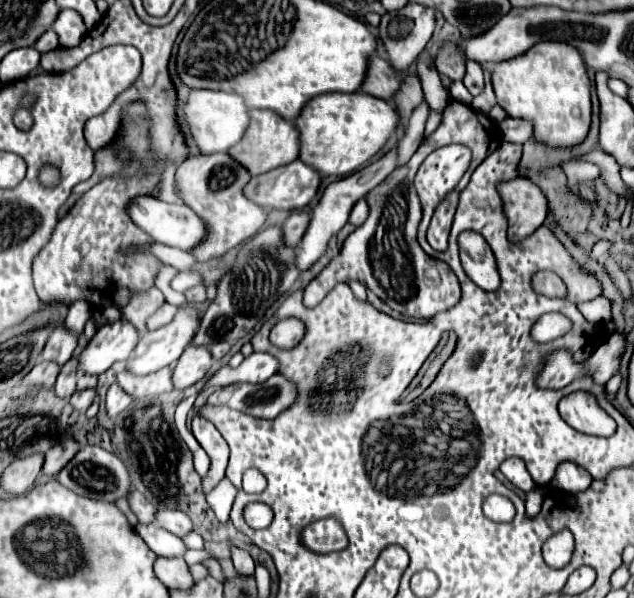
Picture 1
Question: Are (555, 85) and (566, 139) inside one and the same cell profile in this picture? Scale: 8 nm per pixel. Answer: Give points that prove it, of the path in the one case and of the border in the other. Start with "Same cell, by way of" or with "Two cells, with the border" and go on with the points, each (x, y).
Same cell, by way of (563, 112)

